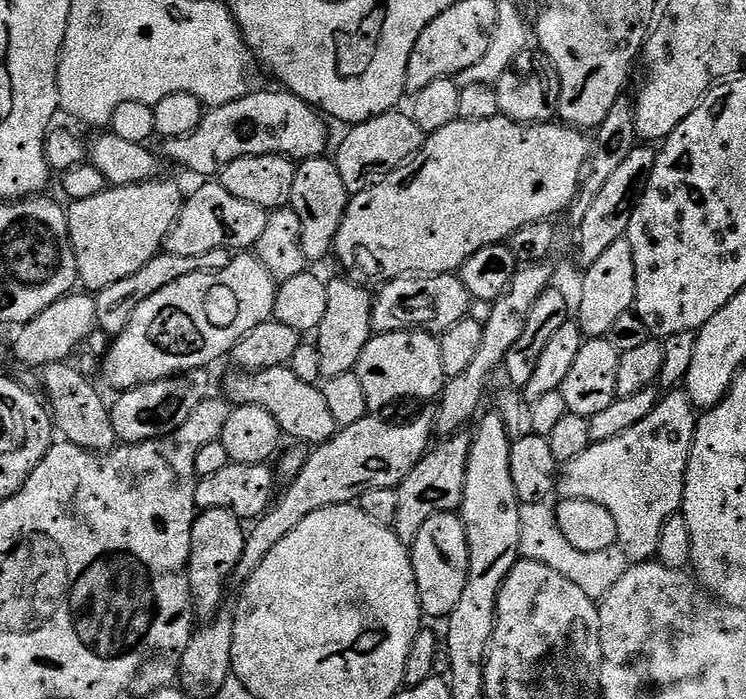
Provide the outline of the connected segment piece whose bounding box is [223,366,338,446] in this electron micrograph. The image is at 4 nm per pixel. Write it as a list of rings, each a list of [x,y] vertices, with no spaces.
[[[291,367],[271,368],[261,372],[240,370],[235,374],[237,376],[232,376],[225,382],[223,395],[236,406],[262,406],[262,410],[266,410],[278,422],[285,437],[293,436],[307,446],[315,446],[324,444],[336,435],[338,425],[334,422],[334,414],[330,414],[326,406],[323,391],[310,382],[302,382],[302,378],[298,378]]]

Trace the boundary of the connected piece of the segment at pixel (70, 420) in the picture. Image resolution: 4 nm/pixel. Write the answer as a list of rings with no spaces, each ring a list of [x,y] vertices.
[[[65,362],[63,364],[50,364],[43,369],[44,388],[48,391],[46,395],[46,404],[50,409],[54,421],[54,428],[57,433],[60,432],[65,441],[74,446],[78,446],[82,450],[90,450],[91,452],[109,453],[113,448],[117,447],[116,431],[114,430],[114,422],[112,421],[112,409],[109,401],[104,401],[104,396],[75,368],[75,363]]]

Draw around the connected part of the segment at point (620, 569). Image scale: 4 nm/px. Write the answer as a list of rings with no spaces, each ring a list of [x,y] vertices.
[[[551,503],[521,504],[520,517],[522,518],[522,534],[520,535],[520,554],[525,560],[542,562],[550,566],[550,570],[558,570],[562,578],[574,582],[584,593],[590,594],[594,601],[603,600],[614,586],[618,586],[618,578],[626,574],[630,561],[626,558],[623,548],[607,548],[598,550],[595,554],[586,554],[586,550],[578,550],[558,530],[556,525],[556,510]]]

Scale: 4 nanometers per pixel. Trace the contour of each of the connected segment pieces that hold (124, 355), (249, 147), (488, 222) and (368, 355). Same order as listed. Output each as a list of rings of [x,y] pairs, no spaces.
[[[254,254],[233,255],[230,266],[217,272],[195,272],[178,282],[170,282],[158,294],[150,294],[130,318],[127,330],[111,341],[112,349],[104,360],[104,380],[115,390],[137,388],[150,382],[169,380],[172,376],[207,369],[207,364],[231,353],[233,346],[254,326],[273,319],[278,281],[266,270],[266,266]]]
[[[252,90],[242,99],[230,102],[226,106],[208,108],[202,122],[198,122],[198,126],[190,134],[163,141],[163,159],[167,163],[169,160],[172,164],[181,164],[186,171],[193,172],[196,176],[204,176],[200,178],[212,178],[226,166],[230,166],[230,162],[247,156],[287,156],[293,162],[313,160],[316,156],[324,156],[328,148],[329,121],[311,104],[307,104],[293,92],[276,91],[280,92],[256,92],[256,90]]]
[[[505,116],[486,118],[486,122],[470,122],[458,119],[450,122],[450,126],[442,126],[442,130],[431,133],[425,139],[422,150],[413,156],[407,164],[396,172],[390,173],[384,180],[379,180],[372,188],[355,193],[349,199],[348,208],[342,218],[342,226],[338,230],[338,238],[334,249],[335,259],[340,259],[344,268],[354,271],[364,271],[368,276],[376,276],[381,272],[384,278],[399,278],[405,274],[439,274],[441,272],[455,273],[478,250],[491,244],[503,244],[522,226],[530,226],[539,220],[551,221],[560,211],[571,209],[576,199],[580,185],[586,175],[594,151],[593,141],[587,131],[571,127],[563,122],[549,122],[547,124],[519,124]]]
[[[382,332],[366,342],[366,350],[355,366],[358,382],[366,394],[369,413],[383,413],[383,408],[399,400],[435,401],[444,391],[446,377],[442,370],[440,341],[431,332]]]

